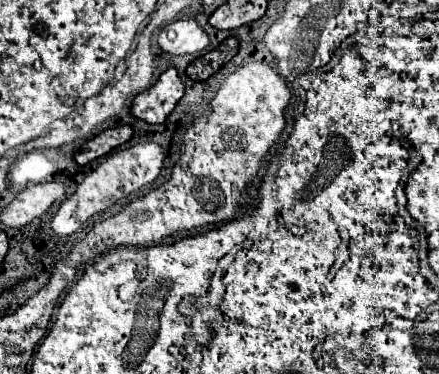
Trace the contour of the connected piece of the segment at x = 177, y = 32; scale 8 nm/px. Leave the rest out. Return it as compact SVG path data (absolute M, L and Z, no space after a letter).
M188 18L166 24L158 36L158 44L164 52L178 56L178 54L194 54L204 50L210 44L210 38L196 20Z

